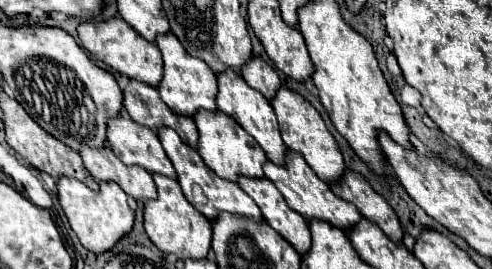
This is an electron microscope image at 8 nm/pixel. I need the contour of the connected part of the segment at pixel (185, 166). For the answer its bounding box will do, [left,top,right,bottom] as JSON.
[158,127,262,221]

